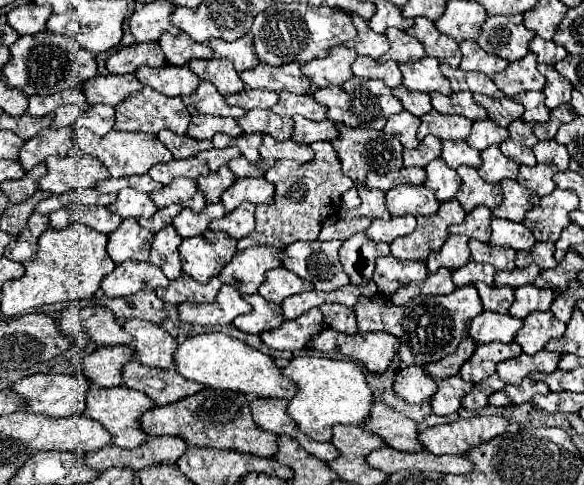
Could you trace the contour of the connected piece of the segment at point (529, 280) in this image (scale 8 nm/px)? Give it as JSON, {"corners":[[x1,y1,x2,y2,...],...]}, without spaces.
{"corners":[[531,264,527,268,513,268,513,270,501,270,495,276,495,286,511,286,511,288,519,288,525,284,533,284,533,280,541,274,541,270]]}

